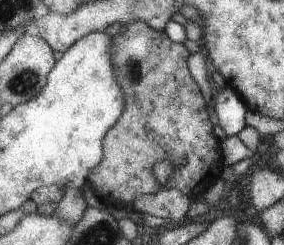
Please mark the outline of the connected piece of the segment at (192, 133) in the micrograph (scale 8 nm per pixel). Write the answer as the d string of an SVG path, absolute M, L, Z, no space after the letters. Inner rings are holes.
M132 21L131 23L124 26L125 30L121 34L116 34L112 36L112 65L115 67L116 82L120 85L121 90L124 93L125 100L125 114L120 114L117 118L116 124L112 126L111 129L105 133L103 138L103 154L101 160L93 166L88 172L87 181L91 186L95 186L99 192L99 197L102 200L105 207L112 206L115 208L129 208L132 210L132 202L137 197L145 196L148 194L156 193L159 189L164 189L165 187L170 189L175 189L184 194L192 201L201 198L202 194L207 191L207 189L215 183L218 179L219 172L221 172L221 156L219 156L219 144L217 144L217 138L213 136L213 129L211 128L211 122L209 122L209 116L207 116L207 110L205 110L205 100L197 88L197 84L193 82L193 78L189 76L189 70L187 70L187 48L182 43L174 43L172 39L168 38L163 31L153 30L145 21ZM166 159L170 163L174 163L174 171L167 178L165 184L160 186L155 180L153 175L153 164L158 160Z

